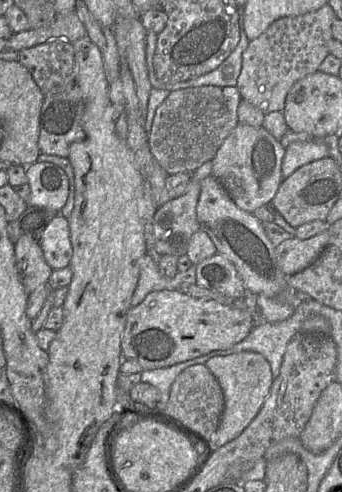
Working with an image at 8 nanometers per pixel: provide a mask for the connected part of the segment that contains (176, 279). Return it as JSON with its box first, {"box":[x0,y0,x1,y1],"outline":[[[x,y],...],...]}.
{"box":[131,255,196,306],"outline":[[[143,255],[139,260],[140,276],[133,293],[131,306],[139,305],[153,291],[179,290],[183,283],[196,284],[196,265],[192,264],[186,271],[178,272],[174,277],[161,274],[159,264],[149,255]]]}

